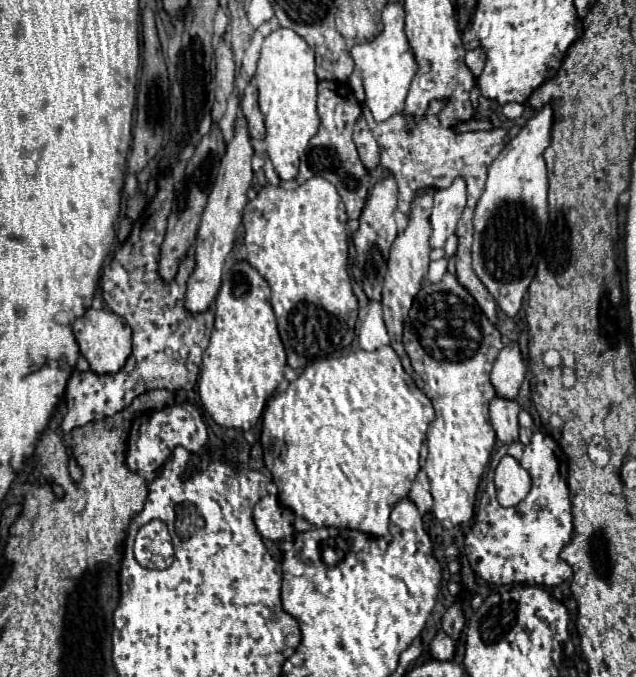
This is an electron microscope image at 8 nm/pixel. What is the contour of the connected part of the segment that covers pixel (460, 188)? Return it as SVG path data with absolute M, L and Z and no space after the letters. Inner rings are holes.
M456 178L450 188L436 190L434 208L430 214L430 248L444 248L444 242L454 234L456 224L462 216L466 204L466 184L462 178Z

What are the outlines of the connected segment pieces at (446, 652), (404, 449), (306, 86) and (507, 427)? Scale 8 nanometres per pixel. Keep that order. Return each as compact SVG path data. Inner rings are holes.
M442 630L430 642L430 654L436 660L452 660L454 658L454 642Z
M348 346L324 360L308 364L301 373L285 367L288 387L272 396L262 415L264 463L278 486L280 504L318 528L326 526L386 536L394 504L408 496L420 470L418 454L426 430L436 418L432 402L404 372L398 354L390 346L374 352L355 351Z
M278 28L264 38L258 70L256 70L256 86L260 92L260 110L266 122L266 152L284 182L290 182L298 176L298 162L308 146L308 140L316 134L320 126L320 118L316 114L316 90L318 78L314 72L314 52L306 44L306 40L292 32L292 28Z
M494 398L490 402L490 424L502 444L518 440L518 412L520 406L514 400Z

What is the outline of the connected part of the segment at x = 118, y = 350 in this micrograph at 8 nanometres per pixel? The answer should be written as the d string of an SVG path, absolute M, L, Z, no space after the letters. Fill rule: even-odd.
M88 308L82 318L76 318L72 324L76 342L80 346L80 354L88 360L90 370L104 376L104 374L116 374L130 356L130 344L132 344L132 332L122 316L116 316L110 310L94 310Z

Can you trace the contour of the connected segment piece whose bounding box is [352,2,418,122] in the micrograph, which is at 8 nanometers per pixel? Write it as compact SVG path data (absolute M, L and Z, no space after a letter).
M390 2L382 10L382 24L384 30L372 42L356 44L352 48L352 60L356 64L356 72L360 74L366 90L364 104L370 108L376 122L384 122L392 114L402 112L410 82L418 70L412 48L404 34L404 8L398 2Z

